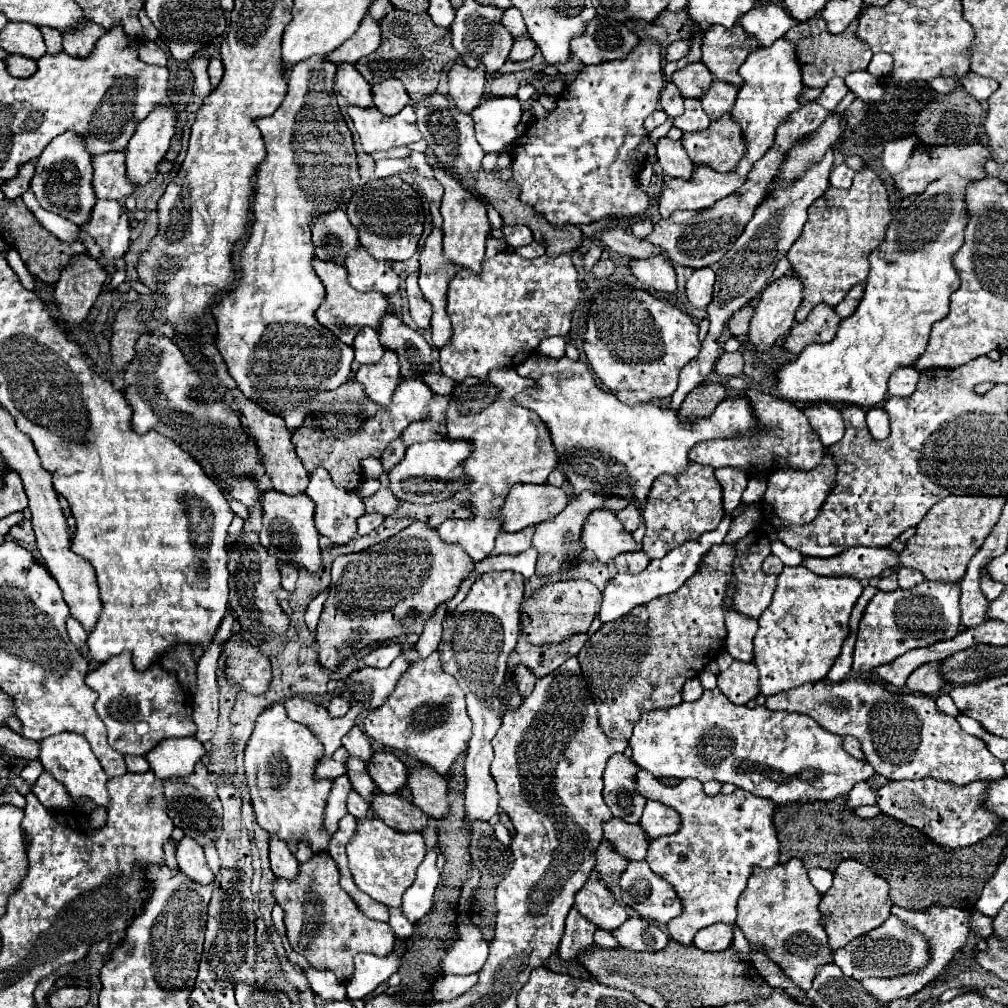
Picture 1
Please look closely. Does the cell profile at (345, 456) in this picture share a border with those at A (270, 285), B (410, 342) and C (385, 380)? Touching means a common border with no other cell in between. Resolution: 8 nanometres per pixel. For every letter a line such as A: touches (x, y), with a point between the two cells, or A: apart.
A: touches (311, 399)
B: touches (412, 376)
C: touches (373, 400)

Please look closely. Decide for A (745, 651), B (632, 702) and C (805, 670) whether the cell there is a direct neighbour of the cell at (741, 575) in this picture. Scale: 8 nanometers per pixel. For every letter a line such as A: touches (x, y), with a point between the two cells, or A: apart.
A: touches (741, 615)
B: touches (732, 562)
C: touches (771, 598)

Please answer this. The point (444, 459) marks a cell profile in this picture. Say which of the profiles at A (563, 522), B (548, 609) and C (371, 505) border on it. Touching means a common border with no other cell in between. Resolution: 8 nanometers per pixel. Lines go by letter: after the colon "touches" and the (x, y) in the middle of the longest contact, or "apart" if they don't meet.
A: apart
B: apart
C: touches (393, 495)

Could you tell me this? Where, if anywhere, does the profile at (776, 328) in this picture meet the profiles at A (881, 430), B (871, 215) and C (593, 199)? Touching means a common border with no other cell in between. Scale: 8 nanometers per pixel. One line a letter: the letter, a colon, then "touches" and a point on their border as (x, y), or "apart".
A: apart
B: touches (800, 296)
C: apart

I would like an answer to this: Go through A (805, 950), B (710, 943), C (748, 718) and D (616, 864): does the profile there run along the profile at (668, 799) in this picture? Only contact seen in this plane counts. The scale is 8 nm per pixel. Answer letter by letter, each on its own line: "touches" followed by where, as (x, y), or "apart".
A: touches (746, 885)
B: touches (708, 926)
C: touches (758, 796)
D: apart

